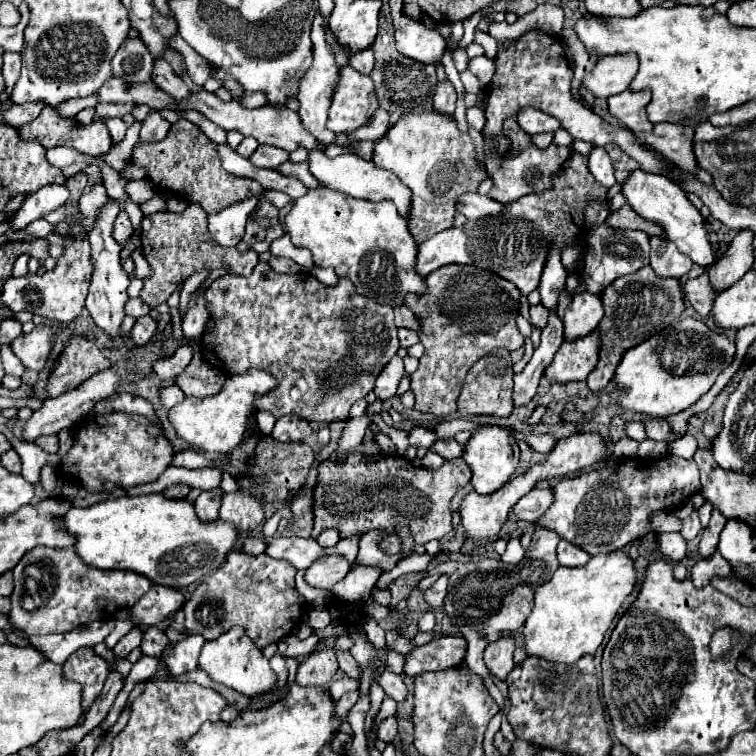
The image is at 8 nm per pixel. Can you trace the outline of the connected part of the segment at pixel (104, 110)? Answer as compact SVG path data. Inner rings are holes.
M98 104L96 112L100 118L124 118L128 112L132 112L134 104Z

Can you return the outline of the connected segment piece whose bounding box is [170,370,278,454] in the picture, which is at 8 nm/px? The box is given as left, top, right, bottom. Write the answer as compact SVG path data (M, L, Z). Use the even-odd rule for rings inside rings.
M246 370L244 374L226 374L222 390L208 398L186 398L170 410L170 422L178 436L186 440L192 448L206 454L226 454L236 448L250 430L256 428L256 406L254 398L264 396L278 386L264 370ZM252 418L252 424L250 424Z

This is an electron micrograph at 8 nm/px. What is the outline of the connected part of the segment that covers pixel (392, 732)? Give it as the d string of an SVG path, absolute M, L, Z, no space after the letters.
M396 716L386 718L386 720L378 726L378 740L386 742L386 744L390 744L390 742L396 738L396 734L398 734L398 720L396 720Z

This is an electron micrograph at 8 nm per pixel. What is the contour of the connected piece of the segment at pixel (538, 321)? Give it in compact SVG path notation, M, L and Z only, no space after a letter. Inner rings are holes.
M542 304L530 306L530 322L538 328L544 328L546 322L548 322L548 310Z

